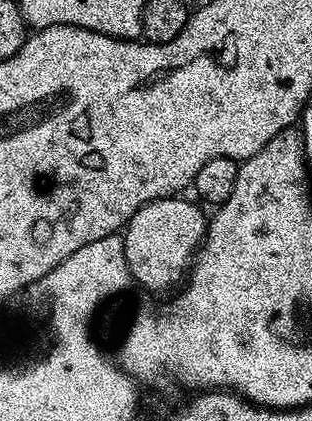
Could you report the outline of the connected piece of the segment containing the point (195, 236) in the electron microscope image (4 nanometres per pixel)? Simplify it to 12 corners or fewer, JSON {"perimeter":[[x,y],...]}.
{"perimeter":[[185,196],[143,204],[123,227],[132,281],[182,285],[207,214]]}

